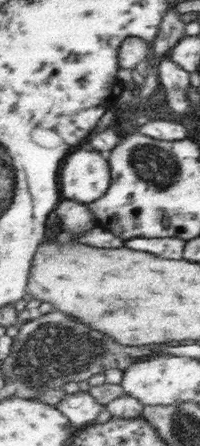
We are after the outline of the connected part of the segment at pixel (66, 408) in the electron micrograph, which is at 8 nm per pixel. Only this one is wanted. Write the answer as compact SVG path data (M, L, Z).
M80 391L67 396L57 405L79 429L94 425L105 404L100 403L90 391Z

